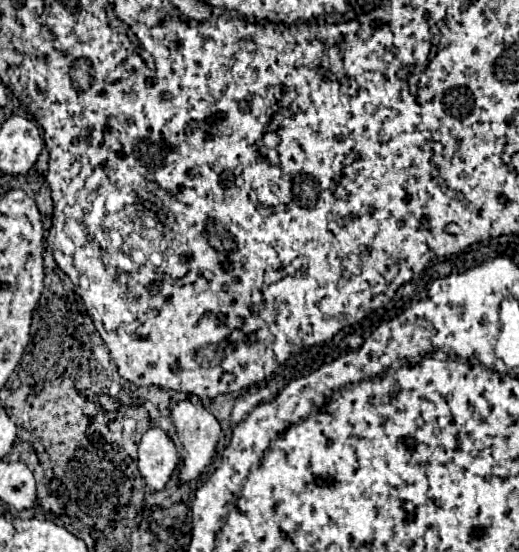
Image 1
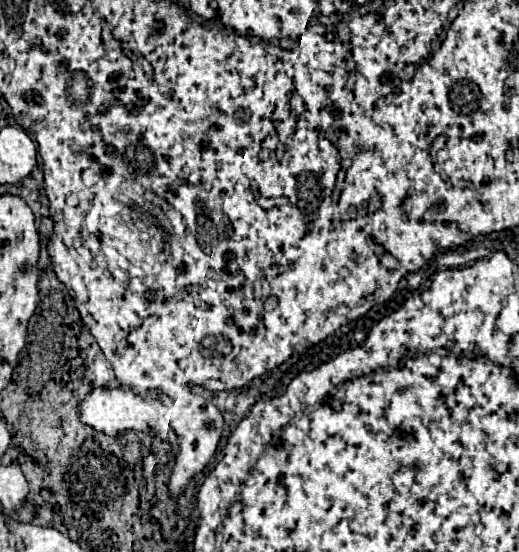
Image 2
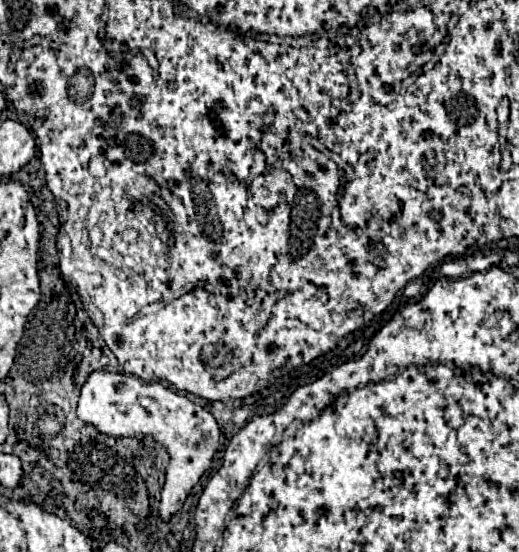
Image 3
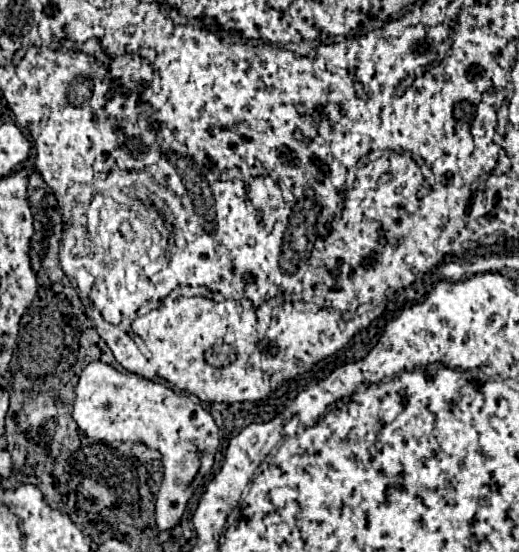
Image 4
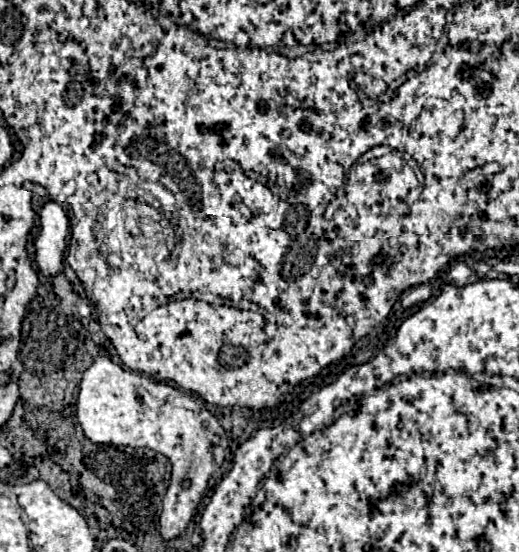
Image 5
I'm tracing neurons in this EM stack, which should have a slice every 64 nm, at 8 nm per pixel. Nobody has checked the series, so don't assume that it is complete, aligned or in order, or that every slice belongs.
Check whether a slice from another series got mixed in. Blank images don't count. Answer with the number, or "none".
none

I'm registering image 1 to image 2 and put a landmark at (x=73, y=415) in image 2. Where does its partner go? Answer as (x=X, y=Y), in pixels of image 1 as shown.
(x=76, y=406)

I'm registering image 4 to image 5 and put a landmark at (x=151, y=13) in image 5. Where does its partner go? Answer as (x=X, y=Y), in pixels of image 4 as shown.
(x=158, y=14)

